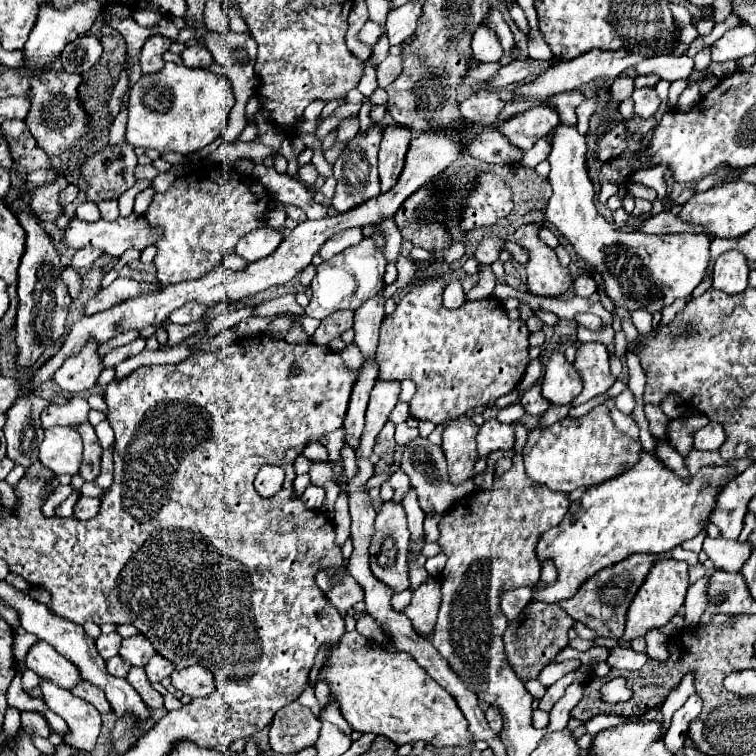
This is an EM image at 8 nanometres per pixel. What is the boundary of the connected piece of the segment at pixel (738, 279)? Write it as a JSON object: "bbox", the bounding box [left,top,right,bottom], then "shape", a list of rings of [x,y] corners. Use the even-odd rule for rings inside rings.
{"bbox":[713,251,749,295],"shape":[[[731,251],[717,257],[715,273],[713,273],[713,289],[725,291],[729,295],[743,293],[749,287],[747,277],[749,277],[749,269],[743,255]]]}

